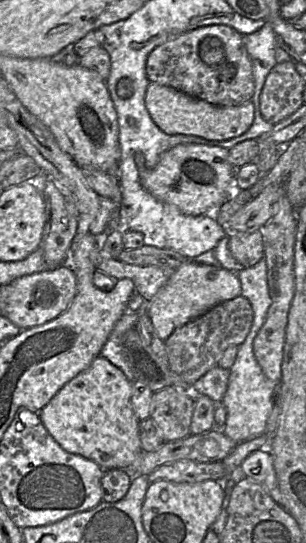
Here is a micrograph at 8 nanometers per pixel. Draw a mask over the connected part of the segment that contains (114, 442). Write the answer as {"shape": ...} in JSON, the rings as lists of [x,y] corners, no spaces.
{"shape":[[[100,355],[57,392],[39,417],[49,434],[68,453],[92,460],[104,470],[129,470],[142,452],[140,420],[132,405],[132,391],[133,383]]]}

